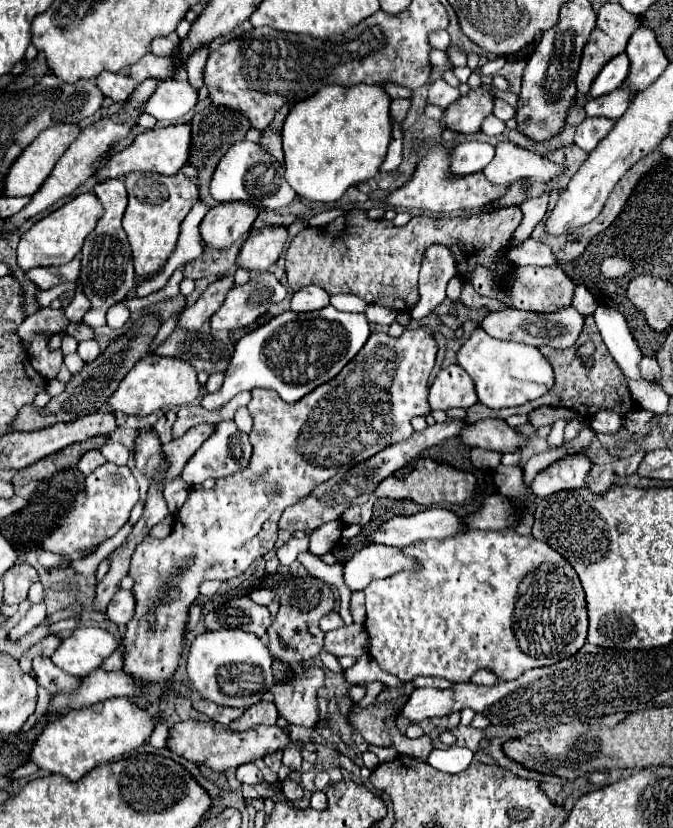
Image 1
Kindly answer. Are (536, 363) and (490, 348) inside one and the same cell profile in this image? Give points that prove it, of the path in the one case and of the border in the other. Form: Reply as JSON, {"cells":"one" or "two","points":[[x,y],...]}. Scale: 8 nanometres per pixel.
{"cells":"one","points":[[514,354]]}

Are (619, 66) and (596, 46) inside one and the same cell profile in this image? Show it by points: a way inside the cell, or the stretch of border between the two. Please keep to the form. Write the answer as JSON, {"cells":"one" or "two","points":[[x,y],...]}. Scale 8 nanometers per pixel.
{"cells":"two","points":[[588,98],[586,96],[587,91],[589,91],[589,87],[593,84],[599,71],[613,57],[625,52]]}

